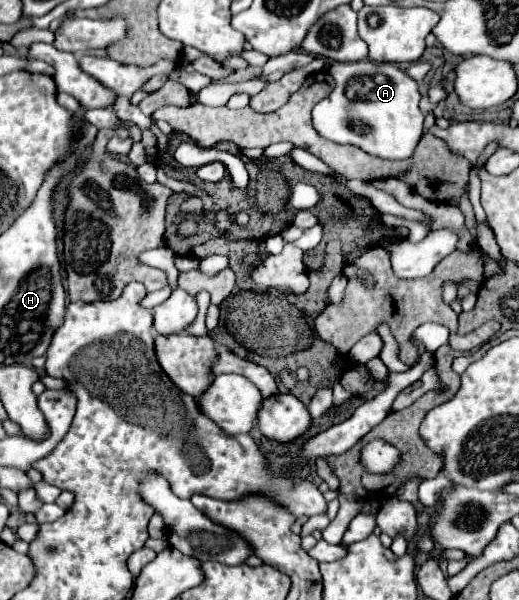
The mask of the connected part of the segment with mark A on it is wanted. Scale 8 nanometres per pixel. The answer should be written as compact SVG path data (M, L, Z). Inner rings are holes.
M358 61L358 63L334 63L330 65L330 75L336 81L334 91L322 99L312 109L312 125L314 129L330 141L336 143L350 143L366 153L380 157L380 159L408 159L418 145L420 135L424 133L424 113L420 111L420 91L418 83L410 79L402 69L392 63L374 63L374 61ZM354 123L364 123L364 129L354 129Z

